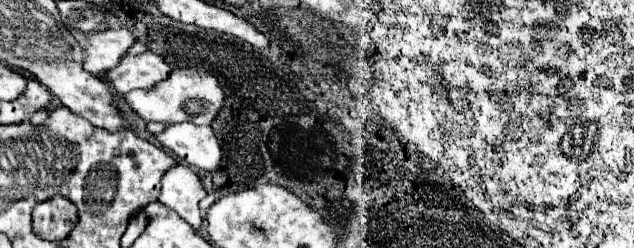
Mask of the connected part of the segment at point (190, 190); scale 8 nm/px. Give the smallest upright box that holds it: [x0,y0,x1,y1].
[159,165,205,231]

